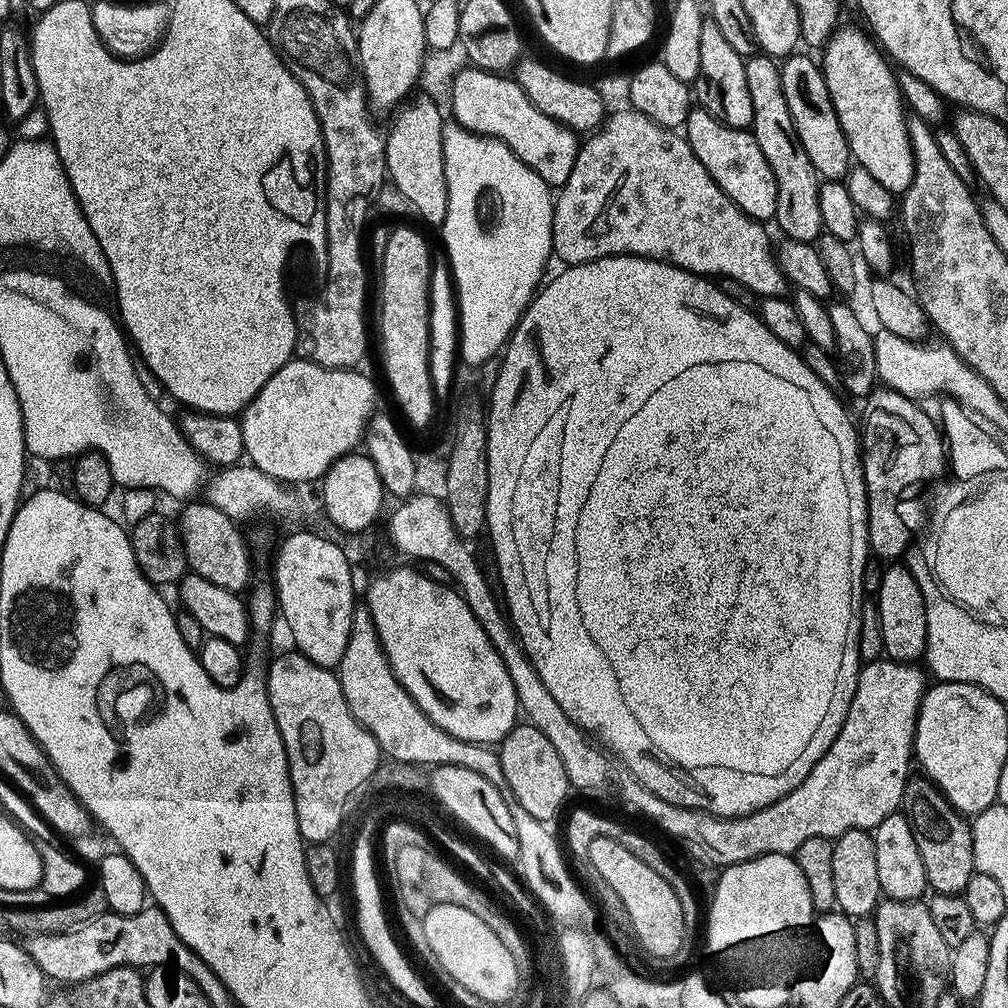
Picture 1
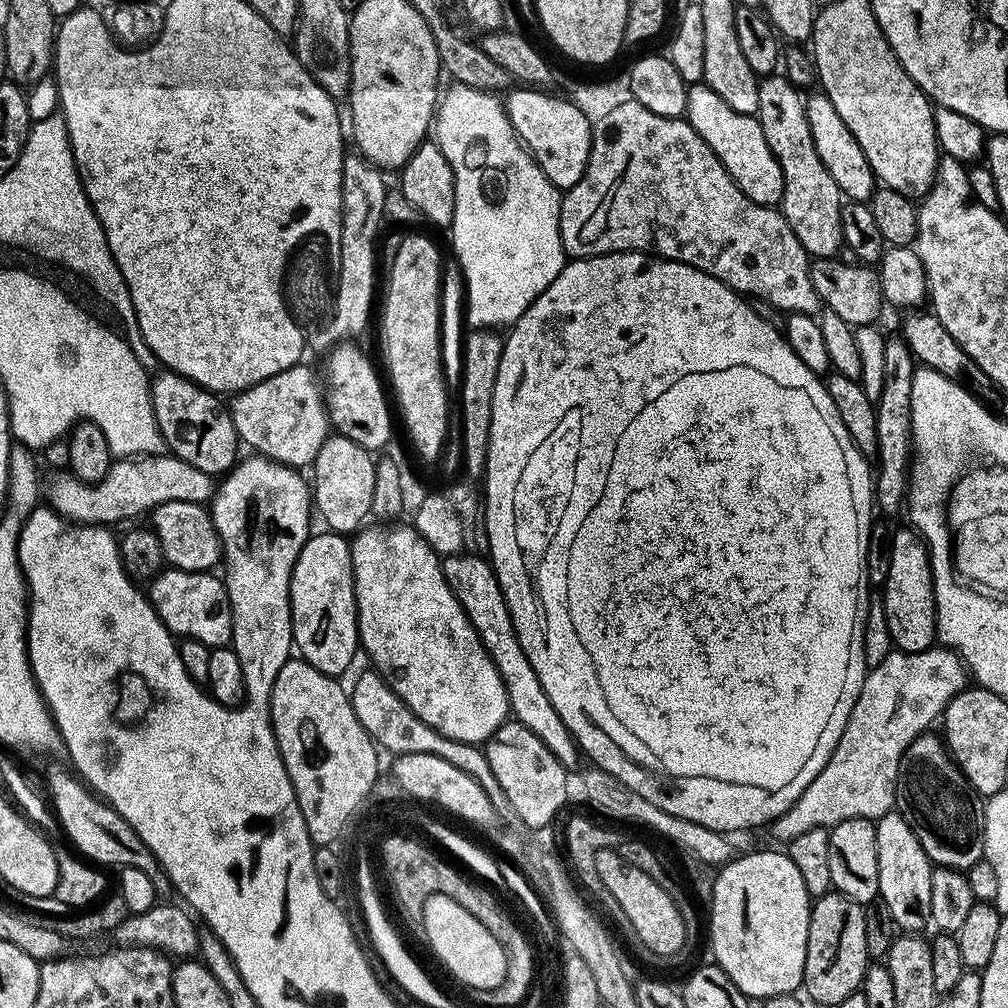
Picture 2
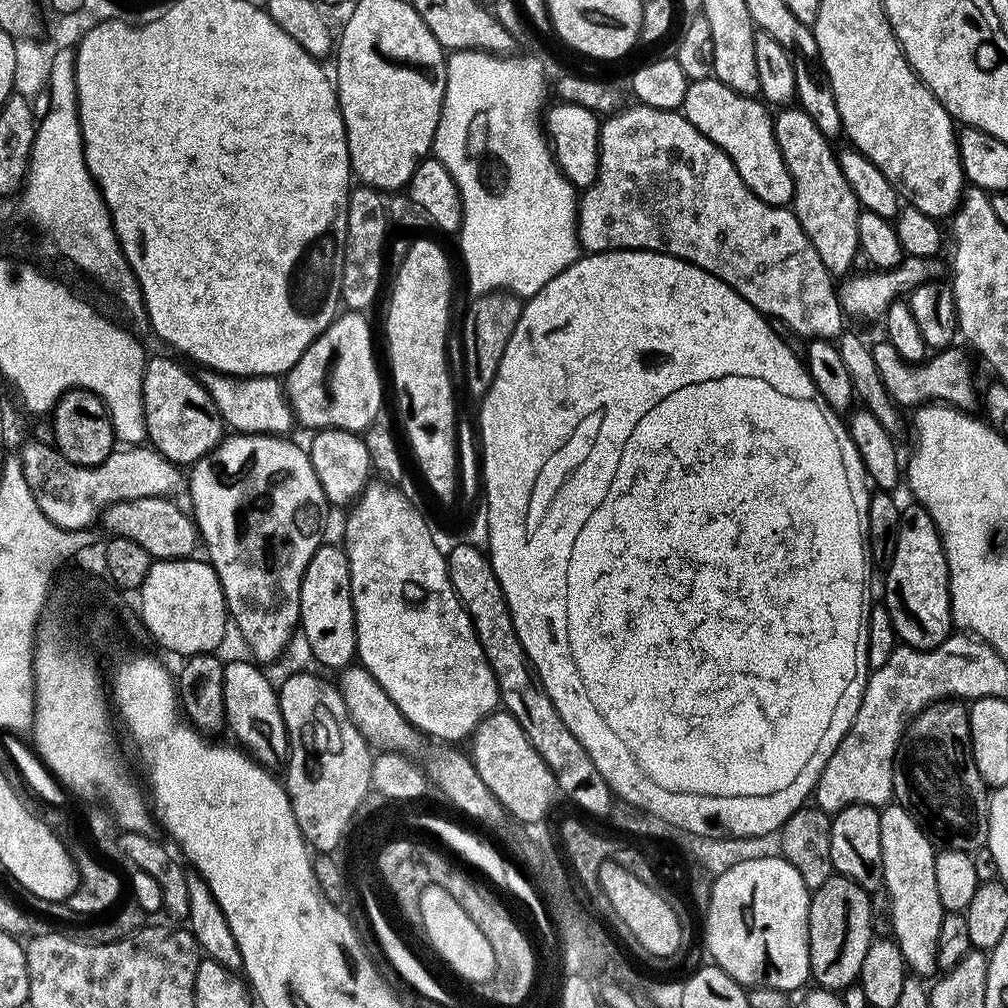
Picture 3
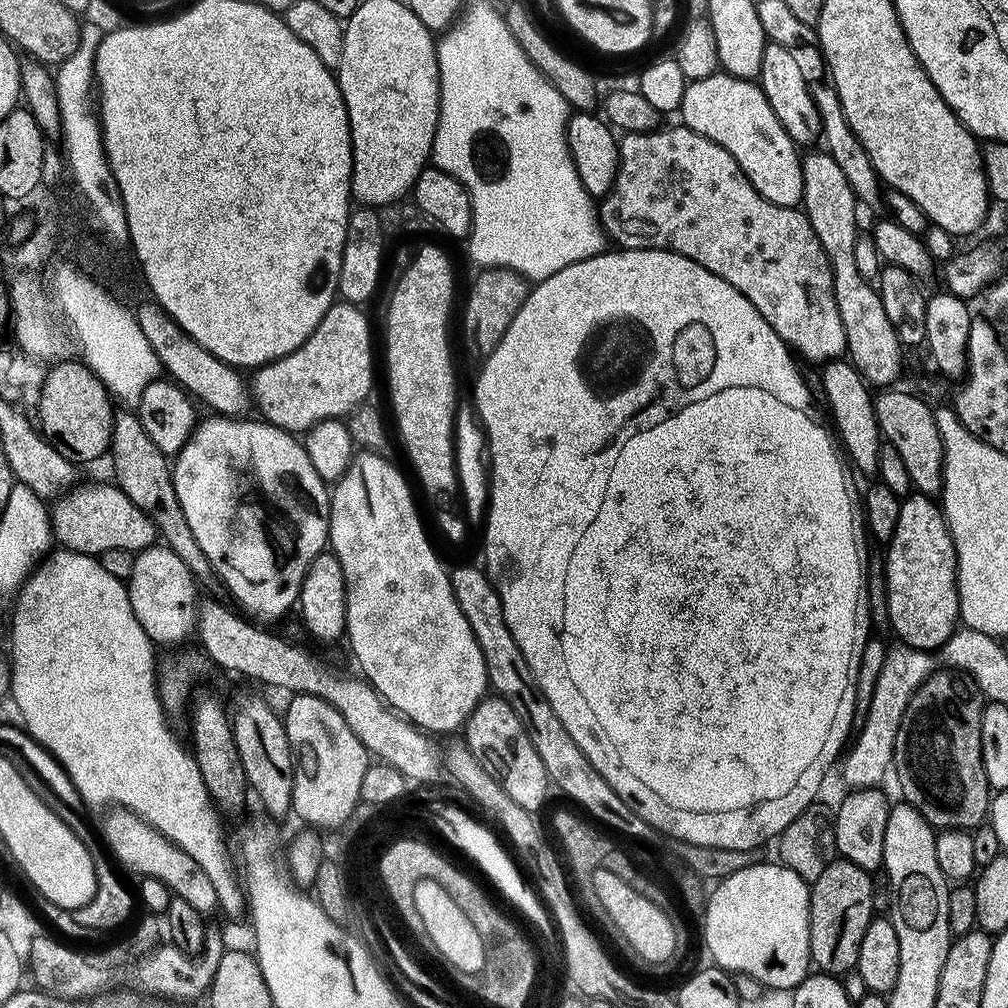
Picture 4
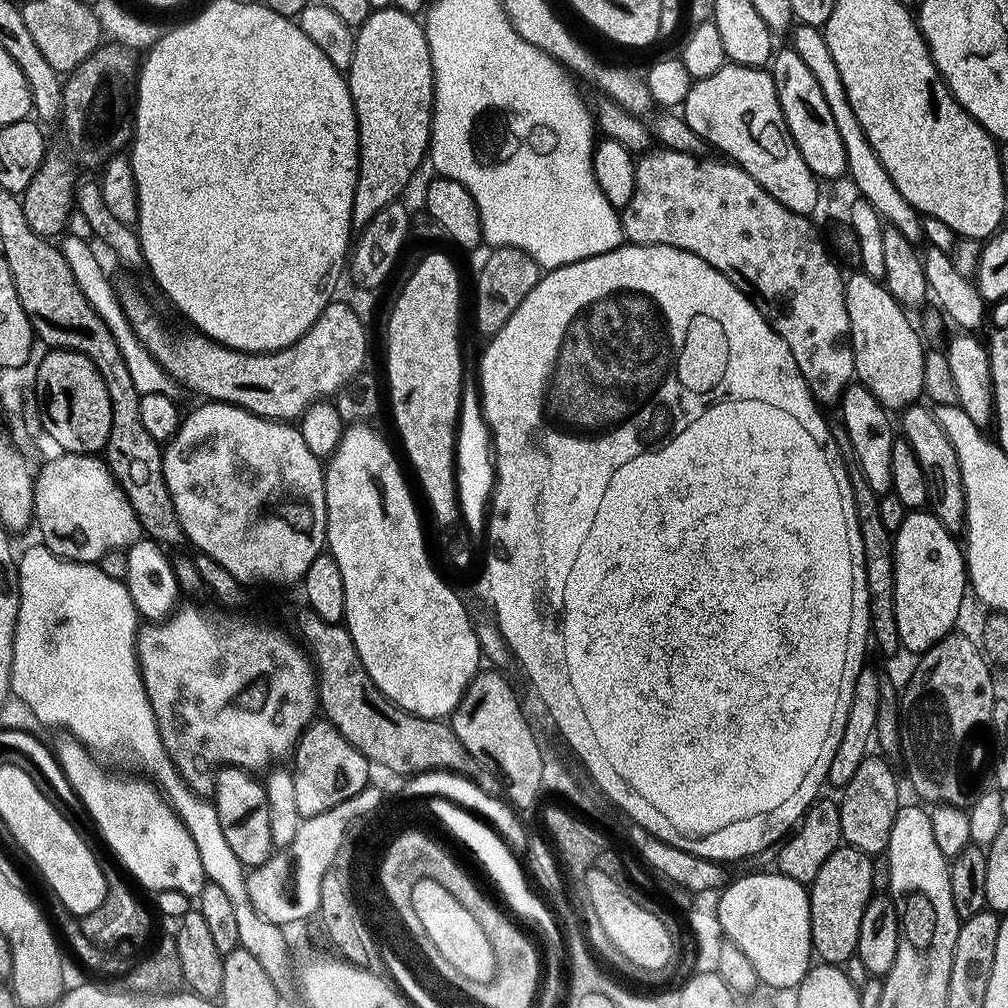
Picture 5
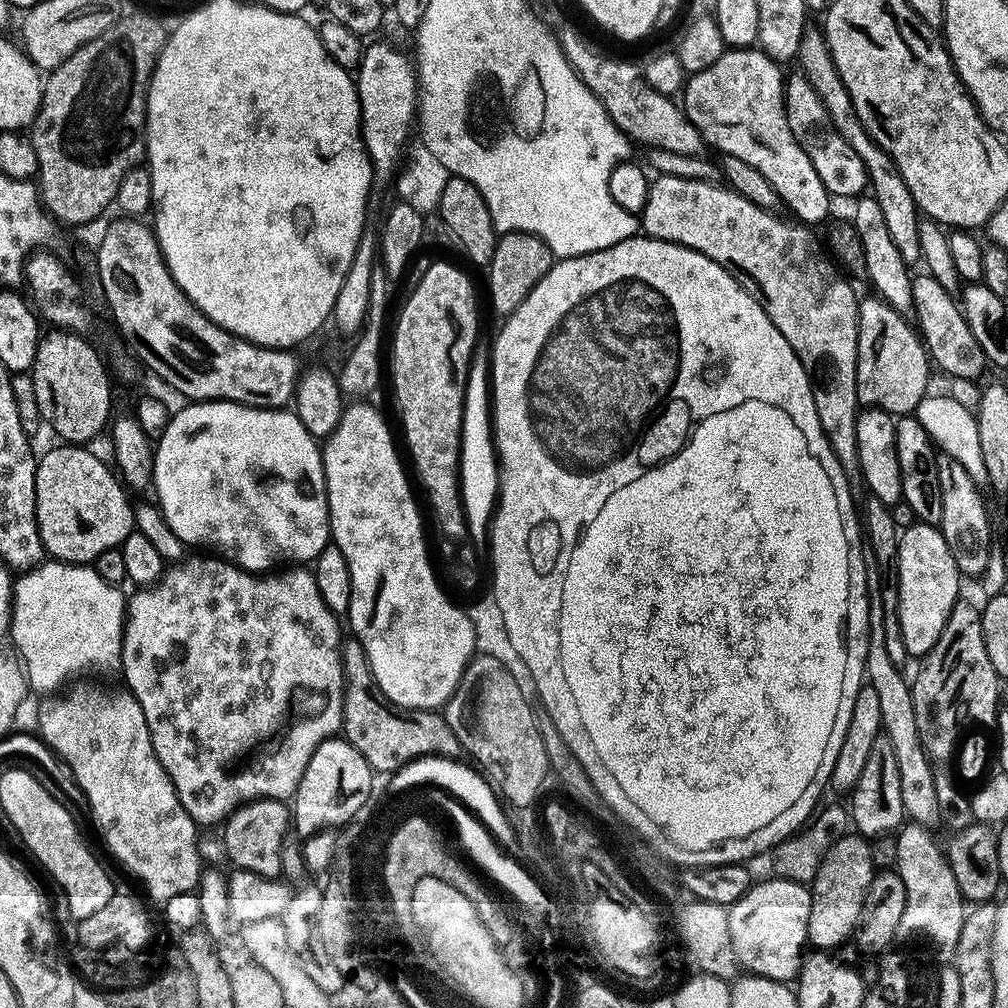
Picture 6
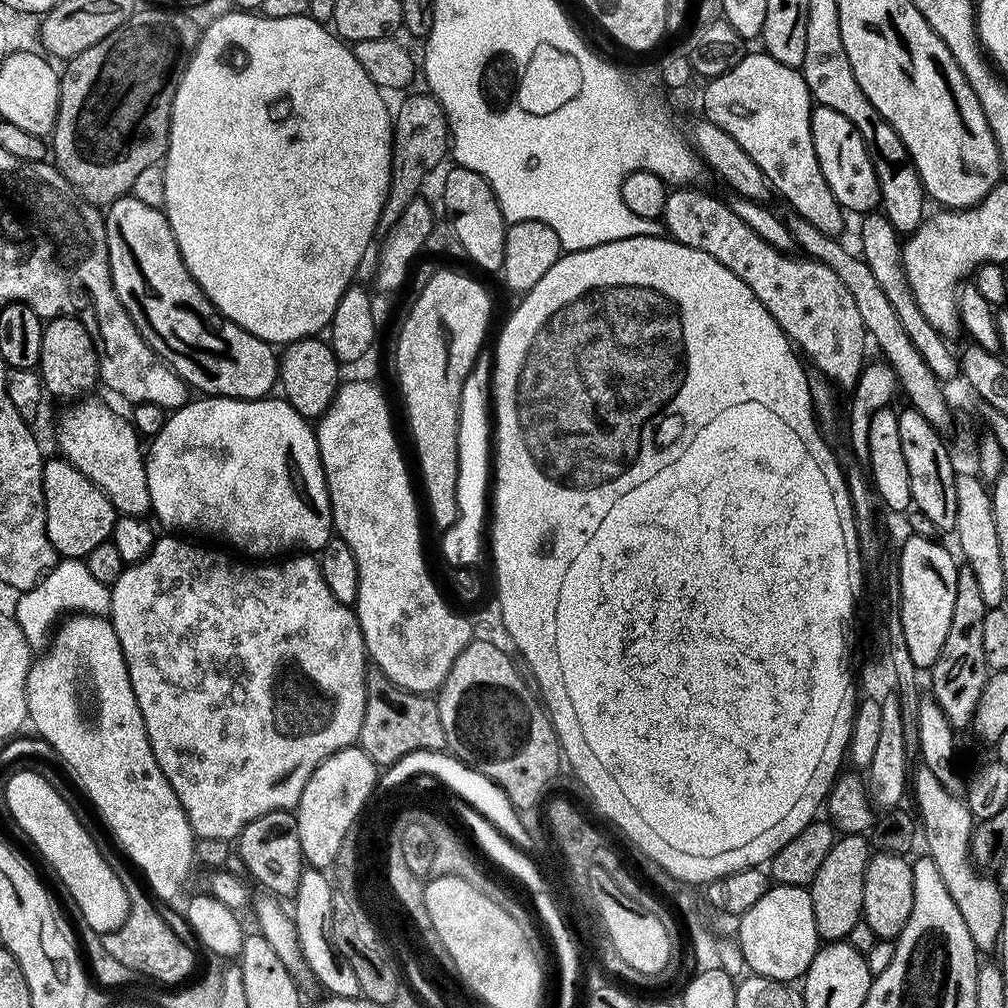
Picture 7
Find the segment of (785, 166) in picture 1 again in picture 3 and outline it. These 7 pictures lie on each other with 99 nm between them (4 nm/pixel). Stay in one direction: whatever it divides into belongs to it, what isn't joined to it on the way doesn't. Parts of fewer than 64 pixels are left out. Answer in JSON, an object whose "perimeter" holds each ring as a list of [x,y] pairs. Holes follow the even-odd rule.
{"perimeter":[[[784,106],[775,113],[772,129],[778,142],[778,150],[786,162],[786,170],[792,179],[791,209],[795,212],[806,238],[818,250],[822,266],[840,278],[853,271],[852,263],[860,252],[858,242],[858,218],[862,211],[856,196],[850,190],[840,170],[837,155],[828,146],[829,137],[818,130],[814,118],[798,106]]]}

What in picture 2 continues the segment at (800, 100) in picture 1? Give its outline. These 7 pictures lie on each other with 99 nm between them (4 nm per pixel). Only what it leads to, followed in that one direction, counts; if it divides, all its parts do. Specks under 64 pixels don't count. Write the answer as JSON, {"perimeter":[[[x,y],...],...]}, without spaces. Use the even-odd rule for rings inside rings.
{"perimeter":[[[820,90],[817,96],[808,96],[804,101],[806,122],[810,126],[810,138],[814,140],[814,150],[818,150],[818,158],[822,158],[822,166],[830,172],[830,178],[838,186],[841,197],[852,202],[868,202],[878,188],[878,181],[872,168],[866,162],[866,154],[862,154],[862,146],[858,146],[858,138],[850,134],[846,122],[842,122],[838,110],[834,110],[834,102],[830,102],[827,94]]]}

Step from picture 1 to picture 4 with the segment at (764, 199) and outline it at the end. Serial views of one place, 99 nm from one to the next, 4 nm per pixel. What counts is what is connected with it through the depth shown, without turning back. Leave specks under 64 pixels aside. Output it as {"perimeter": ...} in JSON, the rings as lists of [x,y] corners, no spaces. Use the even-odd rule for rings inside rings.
{"perimeter":[[[717,74],[705,80],[694,80],[687,85],[678,109],[684,115],[682,124],[692,132],[713,140],[738,162],[746,178],[774,206],[797,207],[804,199],[802,159],[798,146],[786,134],[782,122],[770,110],[766,94],[756,80]]]}

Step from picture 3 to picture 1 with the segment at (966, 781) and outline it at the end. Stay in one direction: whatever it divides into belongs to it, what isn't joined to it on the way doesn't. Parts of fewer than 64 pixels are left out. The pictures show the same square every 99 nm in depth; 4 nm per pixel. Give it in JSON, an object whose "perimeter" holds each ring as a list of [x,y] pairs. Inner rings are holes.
{"perimeter":[[[920,774],[909,775],[904,787],[902,815],[910,822],[910,830],[914,834],[914,846],[918,846],[918,854],[922,858],[922,866],[926,870],[928,888],[941,896],[958,896],[963,893],[966,882],[970,882],[972,873],[976,871],[974,862],[974,838],[972,825],[965,813],[959,812],[940,791],[937,784]]]}

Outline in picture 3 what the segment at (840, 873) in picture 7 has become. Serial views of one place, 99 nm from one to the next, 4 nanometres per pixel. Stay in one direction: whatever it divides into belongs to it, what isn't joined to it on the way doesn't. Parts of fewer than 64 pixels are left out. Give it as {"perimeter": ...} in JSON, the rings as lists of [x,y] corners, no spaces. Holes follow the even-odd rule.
{"perimeter":[[[833,874],[822,886],[811,893],[808,902],[808,949],[810,950],[810,973],[813,981],[817,980],[819,987],[824,990],[843,990],[857,983],[862,970],[862,962],[866,958],[866,950],[870,950],[874,933],[870,920],[869,892],[858,882],[850,878]]]}

